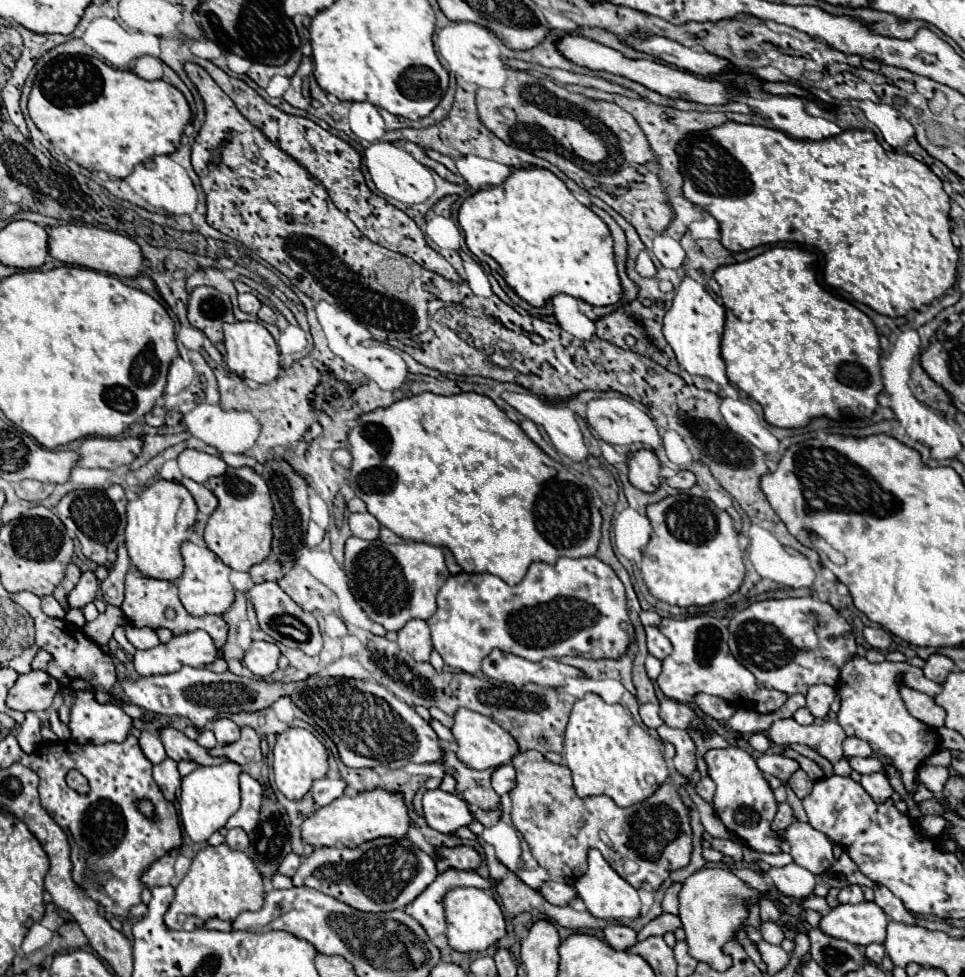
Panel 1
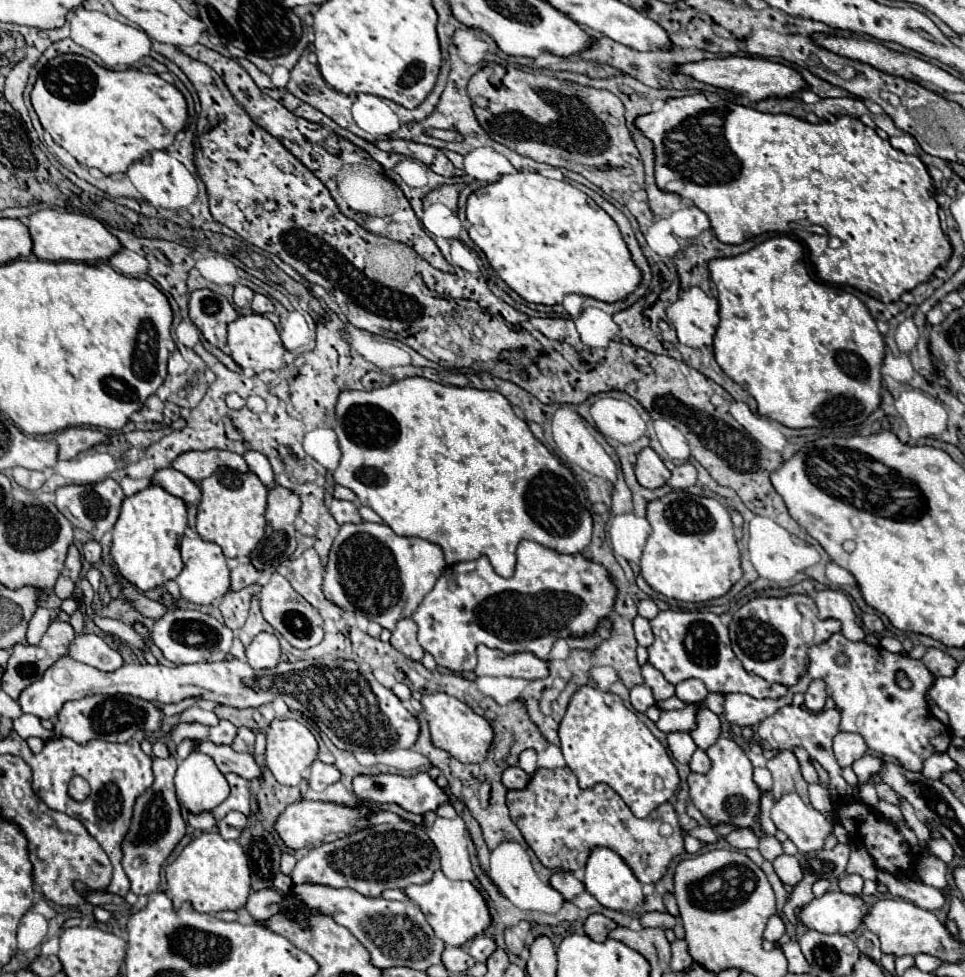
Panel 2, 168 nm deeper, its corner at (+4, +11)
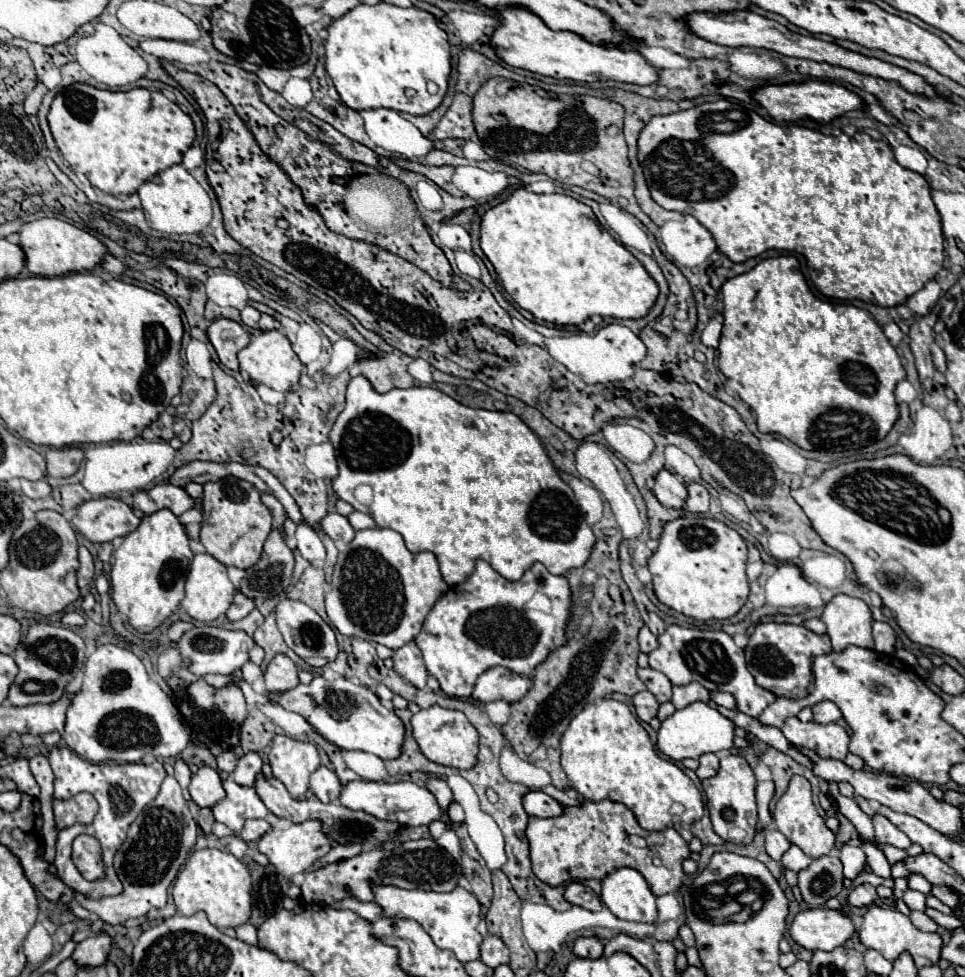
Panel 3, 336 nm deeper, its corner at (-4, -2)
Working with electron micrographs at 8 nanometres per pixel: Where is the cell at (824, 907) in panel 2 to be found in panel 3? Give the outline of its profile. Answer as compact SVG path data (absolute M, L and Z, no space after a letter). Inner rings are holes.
M810 908L800 912L792 926L790 936L808 950L832 950L842 946L856 934L850 914L842 910Z

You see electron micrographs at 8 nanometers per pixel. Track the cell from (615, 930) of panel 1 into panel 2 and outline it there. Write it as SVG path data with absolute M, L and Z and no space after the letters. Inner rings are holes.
M590 915L584 921L584 933L594 939L594 941L606 941L608 939L608 931L614 929L616 923L604 915Z

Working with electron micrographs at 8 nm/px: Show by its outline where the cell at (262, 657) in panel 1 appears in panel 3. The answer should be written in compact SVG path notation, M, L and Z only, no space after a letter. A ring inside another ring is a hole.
M276 654L264 672L264 684L268 692L284 692L294 688L300 684L296 664L286 654Z

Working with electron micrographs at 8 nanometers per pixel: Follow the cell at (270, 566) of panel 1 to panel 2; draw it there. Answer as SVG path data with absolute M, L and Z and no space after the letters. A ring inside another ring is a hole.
M240 563L236 569L232 569L230 573L230 591L240 591L248 585L254 585L260 577L260 571L254 569L252 563Z

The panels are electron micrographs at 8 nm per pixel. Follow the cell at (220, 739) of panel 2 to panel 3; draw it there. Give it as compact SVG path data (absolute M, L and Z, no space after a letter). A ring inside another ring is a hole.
M224 750L218 758L216 758L216 762L218 762L218 770L220 772L232 772L234 768L236 768L236 764L238 764L238 756L234 754L234 750Z

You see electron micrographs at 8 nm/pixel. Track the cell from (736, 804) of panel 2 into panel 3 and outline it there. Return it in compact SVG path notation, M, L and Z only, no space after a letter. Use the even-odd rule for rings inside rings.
M726 756L720 758L720 770L714 778L702 780L702 788L706 792L706 806L710 812L710 820L712 820L712 828L714 832L730 842L730 832L734 828L744 830L746 838L742 844L748 844L754 834L756 834L756 822L758 822L758 814L756 814L756 796L754 796L754 788L756 788L756 776L750 768L750 764L742 758L742 756Z

